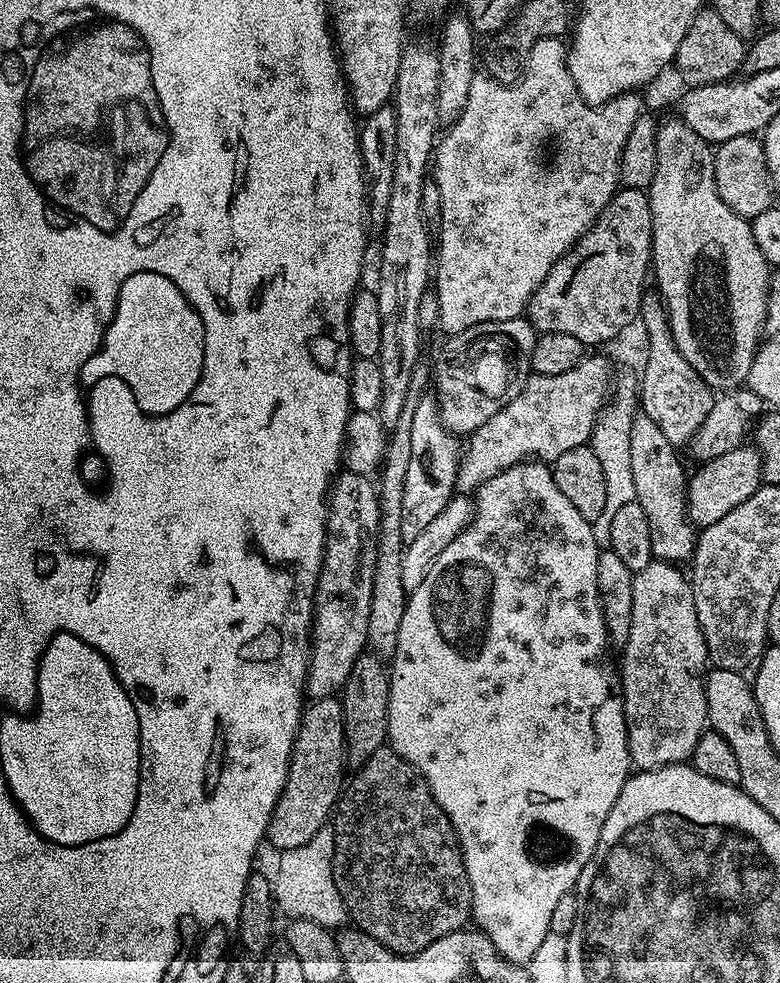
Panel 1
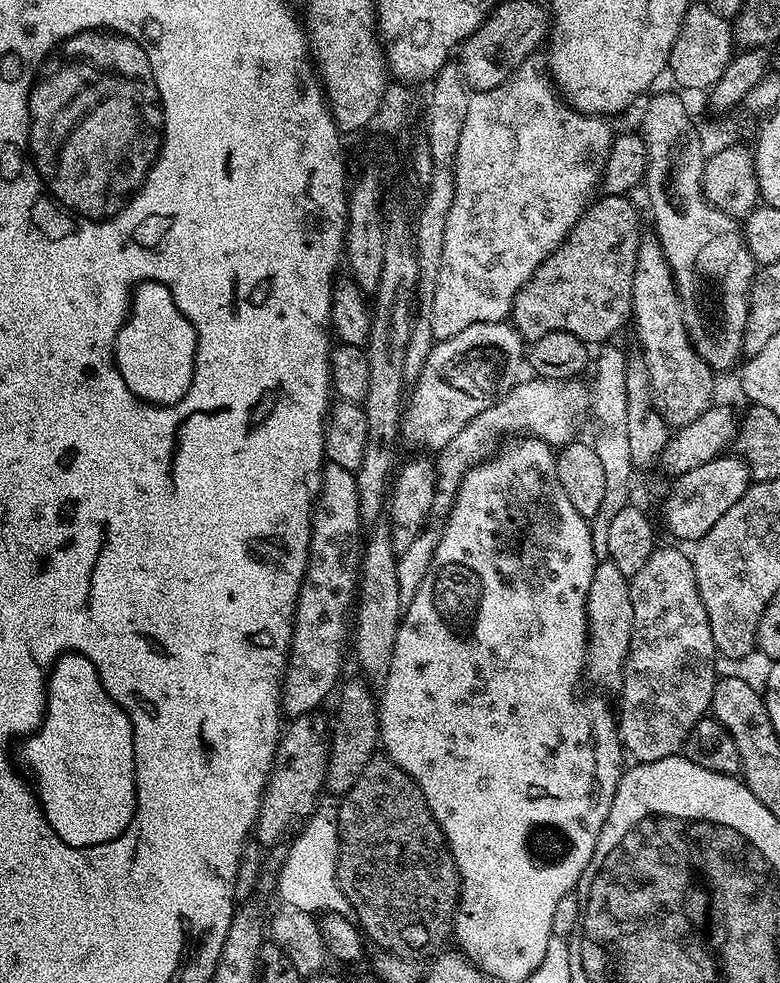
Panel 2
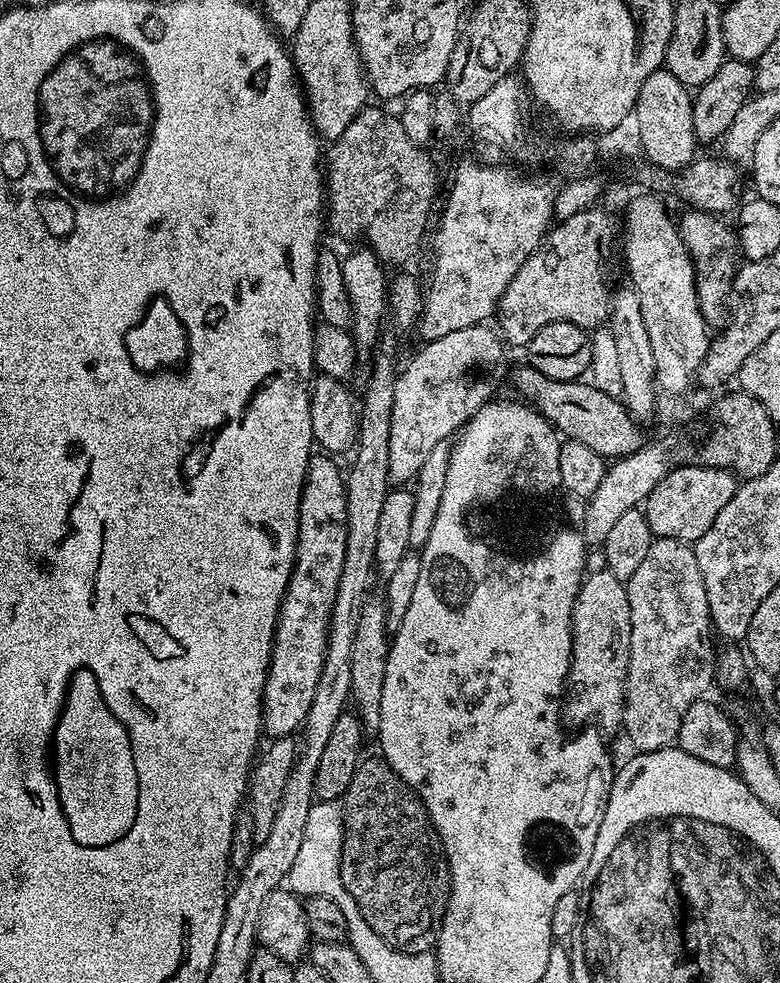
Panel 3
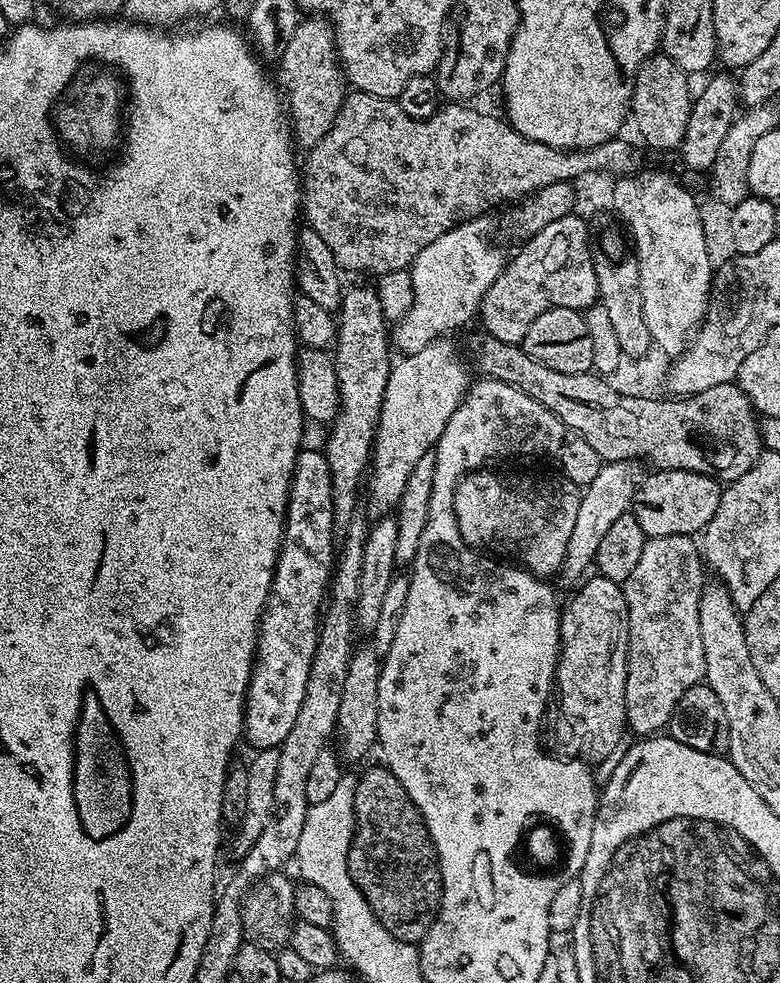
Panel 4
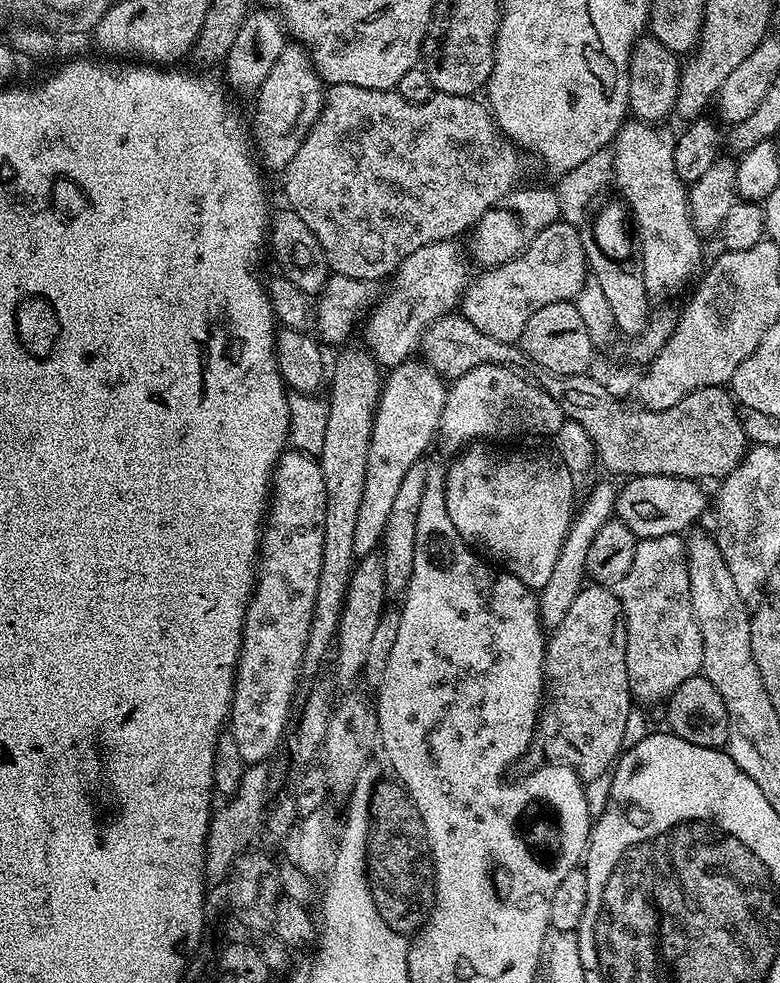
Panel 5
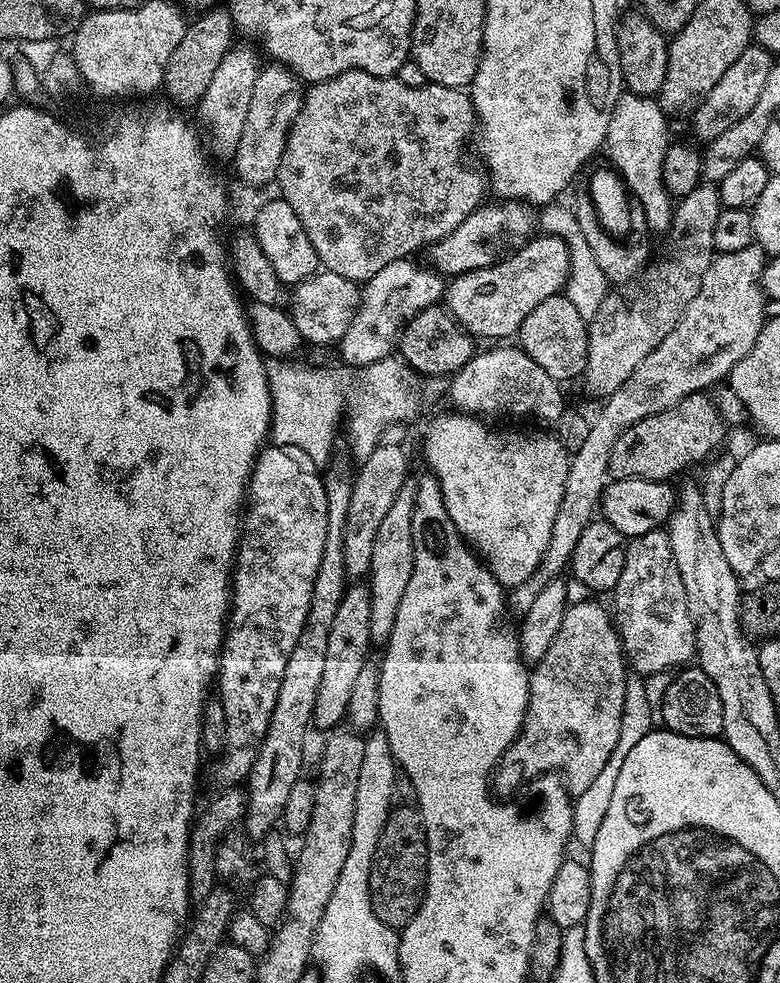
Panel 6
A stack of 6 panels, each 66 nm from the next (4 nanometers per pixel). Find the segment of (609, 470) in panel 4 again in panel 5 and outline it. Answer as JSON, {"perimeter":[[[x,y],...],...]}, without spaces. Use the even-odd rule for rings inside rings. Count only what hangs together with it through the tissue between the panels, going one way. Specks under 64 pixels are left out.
{"perimeter":[[[596,484],[584,500],[584,505],[575,509],[572,525],[566,534],[566,542],[562,542],[562,550],[558,554],[558,562],[554,562],[554,570],[546,586],[538,589],[538,603],[540,605],[540,623],[545,629],[551,630],[562,622],[562,617],[570,611],[574,598],[578,598],[581,588],[586,584],[586,553],[594,542],[594,534],[606,526],[608,520],[613,519],[616,510],[617,485]]]}

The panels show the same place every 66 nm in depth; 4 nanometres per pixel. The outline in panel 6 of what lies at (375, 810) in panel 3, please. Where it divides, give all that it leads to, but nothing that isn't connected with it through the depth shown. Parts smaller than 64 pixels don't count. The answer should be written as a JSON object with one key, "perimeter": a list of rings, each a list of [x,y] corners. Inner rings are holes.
{"perimeter":[[[393,807],[376,843],[368,875],[368,893],[374,914],[391,928],[403,928],[420,908],[427,881],[428,839],[424,833],[424,820],[415,807]]]}

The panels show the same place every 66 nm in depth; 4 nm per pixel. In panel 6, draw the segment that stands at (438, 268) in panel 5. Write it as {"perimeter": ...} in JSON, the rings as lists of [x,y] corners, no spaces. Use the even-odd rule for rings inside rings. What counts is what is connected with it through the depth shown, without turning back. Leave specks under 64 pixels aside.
{"perimeter":[[[412,258],[395,260],[390,262],[390,266],[382,266],[374,278],[363,281],[360,305],[338,343],[341,365],[355,370],[366,367],[370,362],[385,360],[393,355],[405,324],[419,312],[441,303],[446,284],[440,273],[423,263],[415,264],[414,261]]]}

